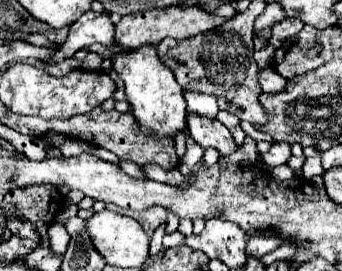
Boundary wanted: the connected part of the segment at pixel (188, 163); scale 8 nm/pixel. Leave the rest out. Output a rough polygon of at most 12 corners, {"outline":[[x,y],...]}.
{"outline":[[188,138],[178,169],[184,176],[203,157],[204,149]]}

